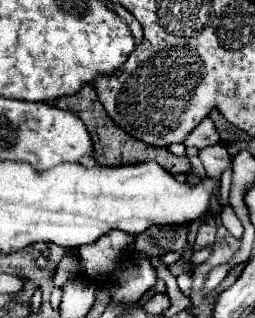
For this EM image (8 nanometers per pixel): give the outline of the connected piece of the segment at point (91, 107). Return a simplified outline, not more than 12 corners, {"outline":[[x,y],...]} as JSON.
{"outline":[[91,84],[55,106],[83,120],[101,166],[155,160],[171,174],[191,170],[187,156],[123,132]]}

